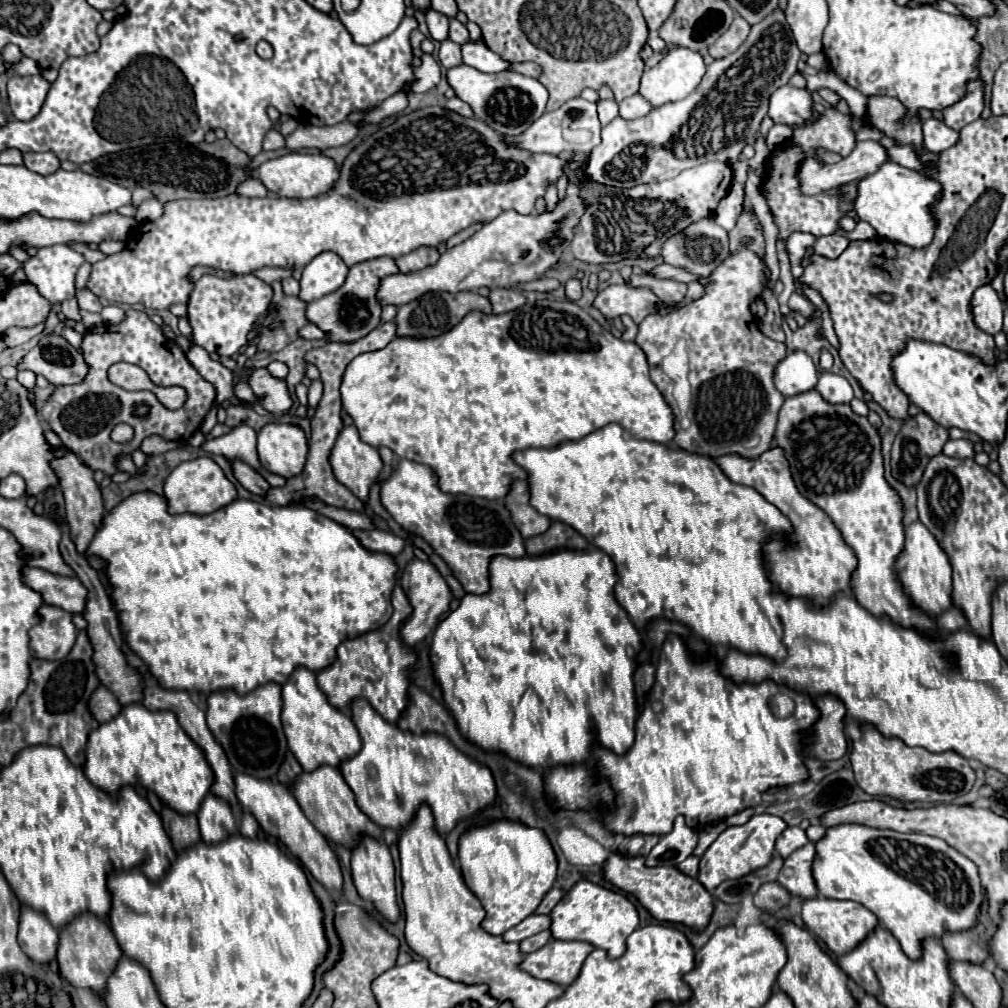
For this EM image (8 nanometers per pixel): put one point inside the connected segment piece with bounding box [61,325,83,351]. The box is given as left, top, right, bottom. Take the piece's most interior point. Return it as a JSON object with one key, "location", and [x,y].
{"location":[74,337]}

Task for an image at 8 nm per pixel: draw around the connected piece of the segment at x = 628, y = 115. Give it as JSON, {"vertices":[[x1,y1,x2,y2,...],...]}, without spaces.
{"vertices":[[631,95,619,103,619,115,623,119,637,119,647,115,651,109,655,109,647,99,641,99,641,95]]}

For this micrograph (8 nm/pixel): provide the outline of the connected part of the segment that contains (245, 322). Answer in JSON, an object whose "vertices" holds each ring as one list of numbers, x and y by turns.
{"vertices":[[203,275,187,303,187,319,193,329,193,337,187,339,183,335,175,337,175,343,187,353,191,345,203,347,207,353,217,355,237,355,239,349,247,343,247,335,253,331,255,323,267,313,273,297,271,285,253,277,253,275,237,275,233,279,219,279,213,275]]}

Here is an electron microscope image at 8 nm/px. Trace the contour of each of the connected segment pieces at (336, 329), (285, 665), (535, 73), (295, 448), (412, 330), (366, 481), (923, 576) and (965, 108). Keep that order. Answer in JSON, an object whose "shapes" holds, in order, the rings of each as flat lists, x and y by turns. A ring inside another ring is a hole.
{"shapes":[[[377,257,377,259,353,265,349,269,345,283,337,291,307,305,305,309,307,321,317,325,327,335,329,343,355,343,357,339,363,339,365,335,369,335,369,331,381,325,383,305,377,299,377,287,381,287,381,279,395,273,401,273,401,271,391,257]],[[135,493,121,501,111,513,105,515,101,527,97,529,87,555,99,555,107,561,107,577,113,585,113,601,119,615,119,623,125,635,125,641,133,649,137,657,143,659,143,663,149,667,151,675,165,687,165,689,183,689,183,691,199,691,199,693,213,693,223,689,233,689,237,693,249,693,255,687,263,683,287,683,289,675,297,667,305,667,309,671,323,671,337,659,337,647,345,639,353,639,357,635,363,635,375,627,381,627,389,621,389,615,393,615,391,605,391,593,397,583,397,563,391,555,381,555,375,551,369,551,361,547,357,537,341,523,305,507,305,505,289,505,289,507,277,507,267,505,259,501,247,501,247,499,235,499,233,503,221,507,215,513,209,515,169,515,167,503,161,495,155,493]],[[527,61,527,63,513,63,511,71,517,71,517,73,527,75,527,77,535,77,535,79,541,77,541,67,537,63,531,63,531,61]],[[267,423,257,433,257,451,261,465,285,479,303,471,309,443,299,425,293,423]],[[427,293,411,303,405,303,399,307,395,325,397,325,397,337,411,337,411,339,431,339,447,333,451,327,455,327,469,311,481,311,485,315,491,313,489,299,477,295,477,293]],[[349,425,341,431,329,461,337,481,353,491,353,495,357,495,363,503,367,503,369,489,383,469,383,461,377,449,361,441,359,431]],[[915,521,909,527,905,527,905,551,897,559,897,573,905,593,909,593,915,605,927,611,929,615,937,617,953,605,951,601,953,579,951,579,949,557,945,555,943,547,937,543,935,535,921,521]],[[981,77,969,79,965,95,957,103,953,103,953,107,945,107,943,111,945,125,955,131,961,131,961,127,975,121,983,111,983,103,985,103,983,89,985,89,985,83,981,81]]]}

